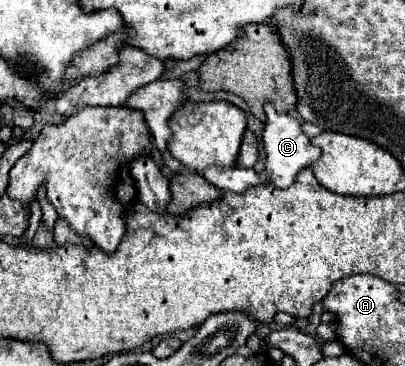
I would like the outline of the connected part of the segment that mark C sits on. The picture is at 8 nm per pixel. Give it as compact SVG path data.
M271 103L267 105L267 123L263 133L263 143L267 151L267 159L265 159L267 179L277 189L289 189L295 183L299 171L313 167L313 163L317 163L321 157L321 151L313 147L309 137L303 133L301 123L291 115L279 115Z

